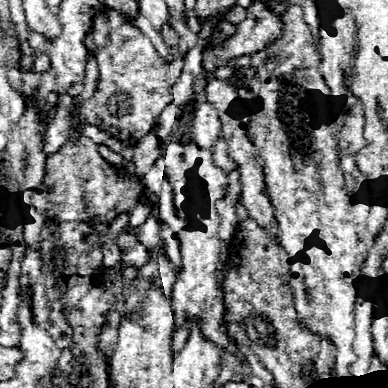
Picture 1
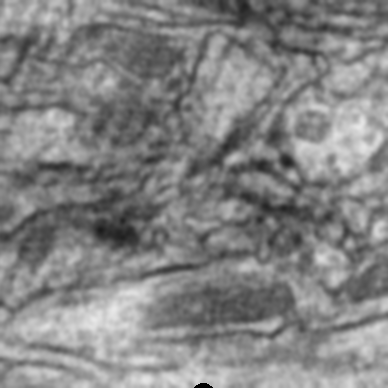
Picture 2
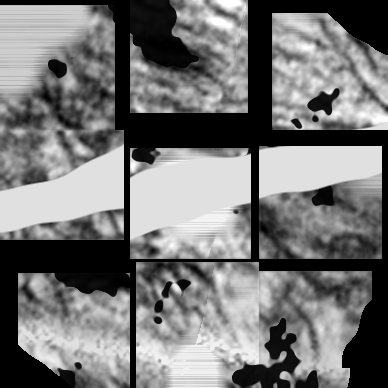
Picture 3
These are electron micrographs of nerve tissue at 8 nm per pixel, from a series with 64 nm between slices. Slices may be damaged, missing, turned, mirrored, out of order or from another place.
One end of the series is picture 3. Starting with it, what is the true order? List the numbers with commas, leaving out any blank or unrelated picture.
3, 1, 2

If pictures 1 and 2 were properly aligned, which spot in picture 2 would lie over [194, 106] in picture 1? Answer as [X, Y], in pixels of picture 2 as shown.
[262, 198]

